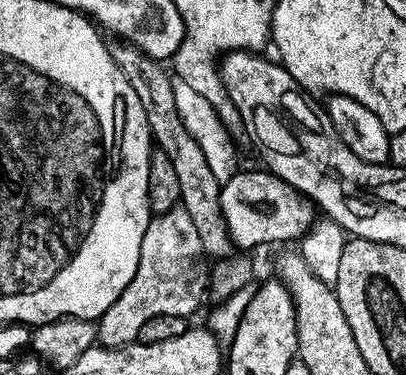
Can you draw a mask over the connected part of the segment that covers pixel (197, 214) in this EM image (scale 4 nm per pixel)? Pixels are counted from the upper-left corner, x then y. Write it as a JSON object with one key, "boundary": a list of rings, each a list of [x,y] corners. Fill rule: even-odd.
{"boundary":[[[113,41],[108,44],[108,48],[115,65],[119,65],[123,77],[127,77],[131,84],[131,89],[135,89],[139,105],[143,105],[152,142],[160,151],[167,153],[167,161],[171,161],[171,166],[175,168],[181,194],[180,206],[185,207],[191,221],[195,221],[195,230],[199,232],[199,241],[203,241],[205,255],[213,261],[229,258],[234,254],[235,246],[220,208],[222,184],[215,173],[211,173],[207,157],[203,157],[203,149],[199,149],[195,137],[187,133],[187,125],[183,125],[183,117],[179,117],[179,109],[175,109],[174,76],[166,68],[165,72],[158,60],[129,43]]]}

